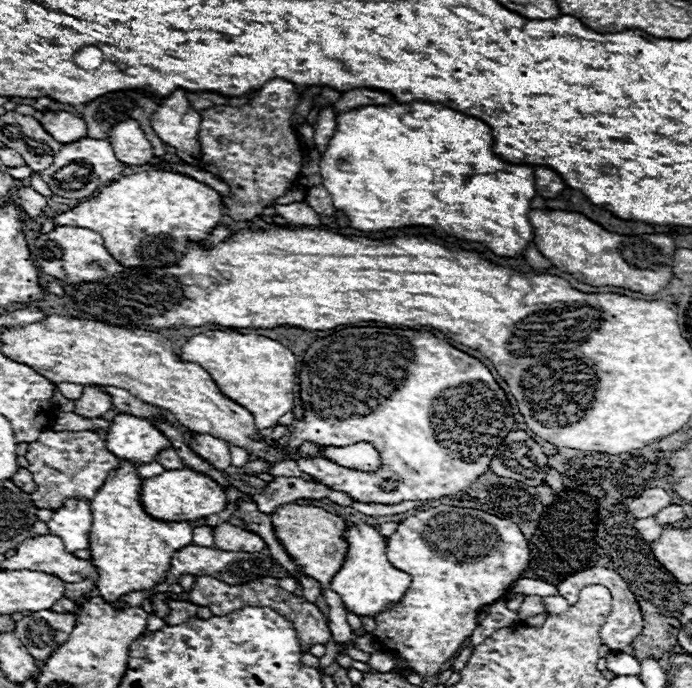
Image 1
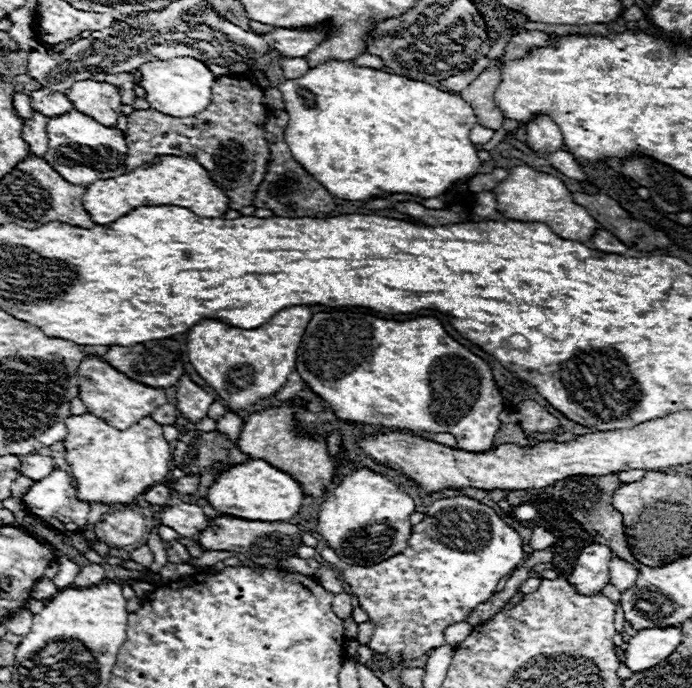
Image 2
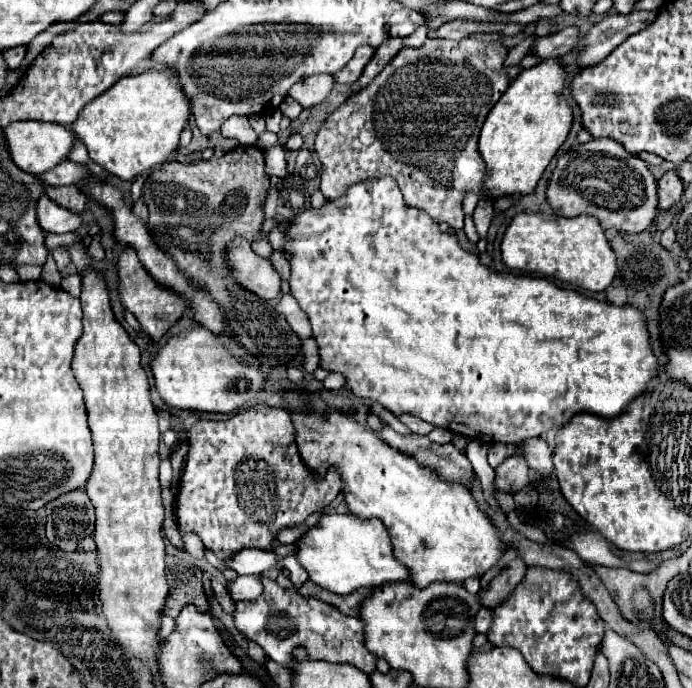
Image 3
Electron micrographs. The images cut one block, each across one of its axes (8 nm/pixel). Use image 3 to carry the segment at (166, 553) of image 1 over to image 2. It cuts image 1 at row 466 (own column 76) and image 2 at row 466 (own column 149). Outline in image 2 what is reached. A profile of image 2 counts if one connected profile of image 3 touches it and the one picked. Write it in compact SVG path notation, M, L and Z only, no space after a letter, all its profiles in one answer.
M94 414L68 418L68 438L64 438L66 462L76 480L76 498L88 504L136 504L150 488L170 476L170 446L162 436L162 428L144 418L128 430L116 430Z

